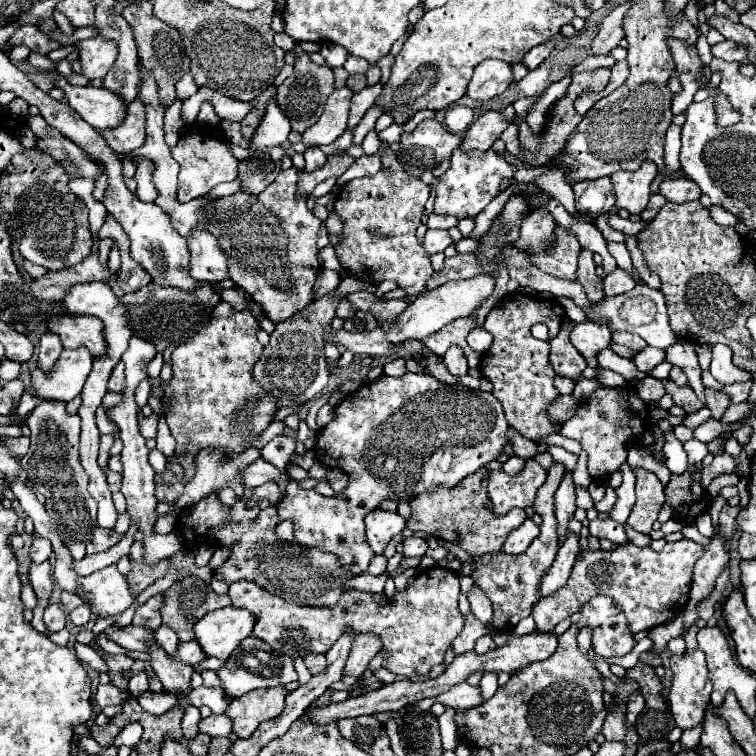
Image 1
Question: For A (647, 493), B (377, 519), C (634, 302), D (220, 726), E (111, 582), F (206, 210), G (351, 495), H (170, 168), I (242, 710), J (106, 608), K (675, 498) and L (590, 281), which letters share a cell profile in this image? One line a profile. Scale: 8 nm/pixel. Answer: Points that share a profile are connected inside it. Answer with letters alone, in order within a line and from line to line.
A
B
C
D
E J
F H
G
I
K
L

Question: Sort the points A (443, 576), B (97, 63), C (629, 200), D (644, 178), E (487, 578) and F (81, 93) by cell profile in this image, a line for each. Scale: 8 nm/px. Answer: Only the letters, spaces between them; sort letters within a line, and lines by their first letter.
A
B
C D
E
F

